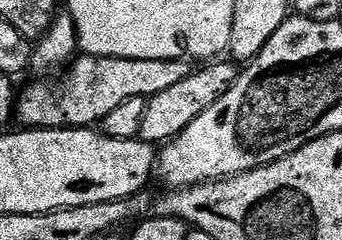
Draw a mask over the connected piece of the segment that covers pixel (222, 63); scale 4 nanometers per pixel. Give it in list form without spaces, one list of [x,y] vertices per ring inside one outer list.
[[[221,59],[198,69],[201,69],[198,73],[197,70],[190,72],[189,77],[183,79],[183,83],[175,83],[175,87],[167,87],[167,91],[159,91],[159,95],[148,98],[139,134],[140,140],[168,143],[178,137],[200,113],[207,111],[207,107],[211,107],[236,83],[239,72],[238,66],[229,59]]]

